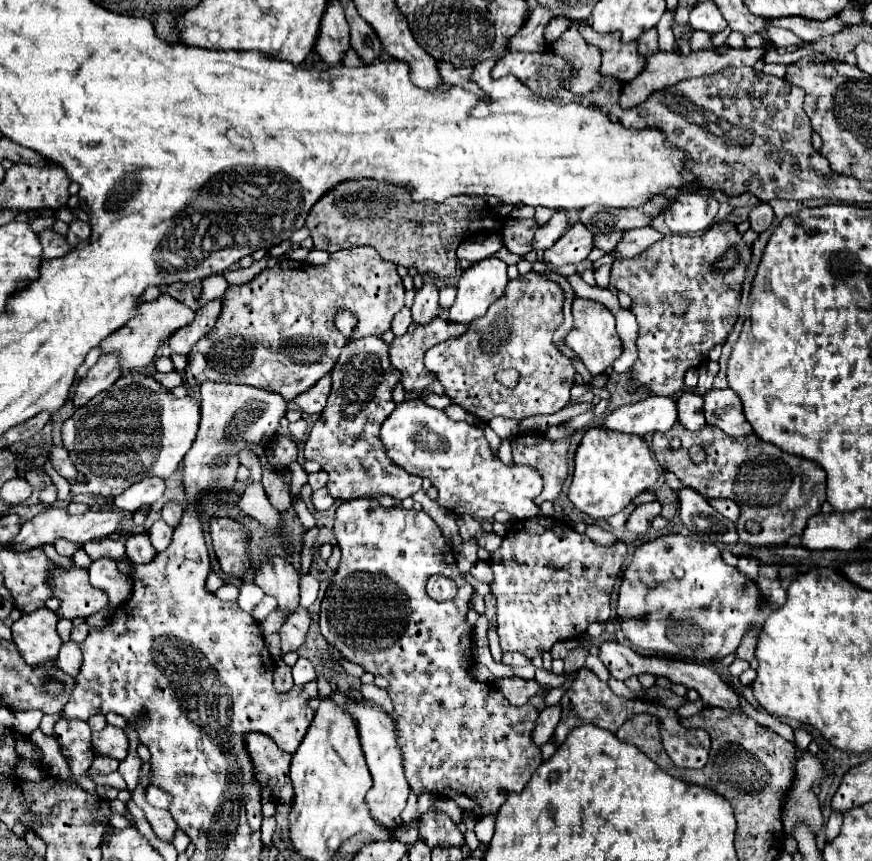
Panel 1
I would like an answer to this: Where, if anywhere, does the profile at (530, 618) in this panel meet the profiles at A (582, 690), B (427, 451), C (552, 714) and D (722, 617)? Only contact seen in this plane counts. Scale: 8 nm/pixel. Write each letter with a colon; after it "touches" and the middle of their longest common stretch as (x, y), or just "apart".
A: apart
B: touches (526, 518)
C: apart
D: touches (621, 572)

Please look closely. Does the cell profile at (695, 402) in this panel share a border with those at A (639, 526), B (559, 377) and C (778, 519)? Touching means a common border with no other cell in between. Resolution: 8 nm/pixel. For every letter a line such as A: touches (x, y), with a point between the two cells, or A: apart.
A: apart
B: apart
C: touches (689, 429)

